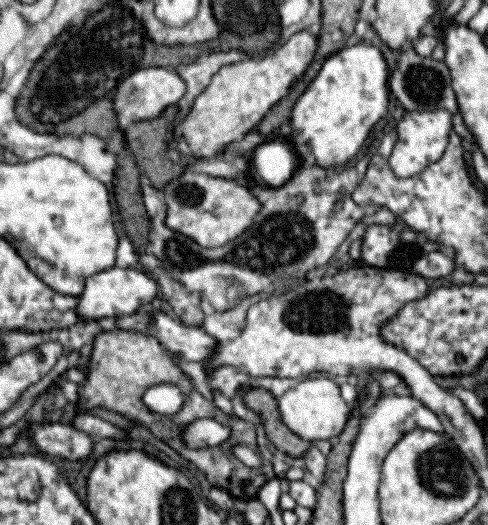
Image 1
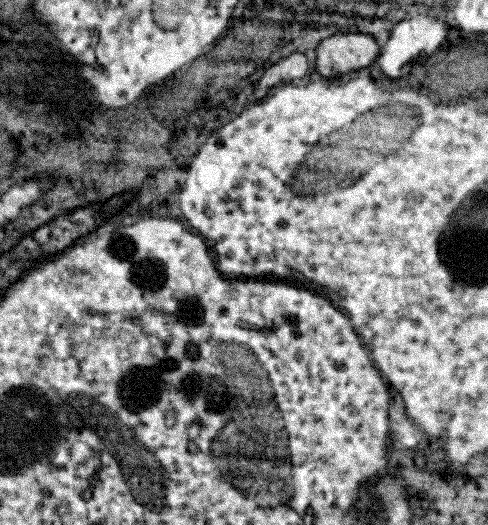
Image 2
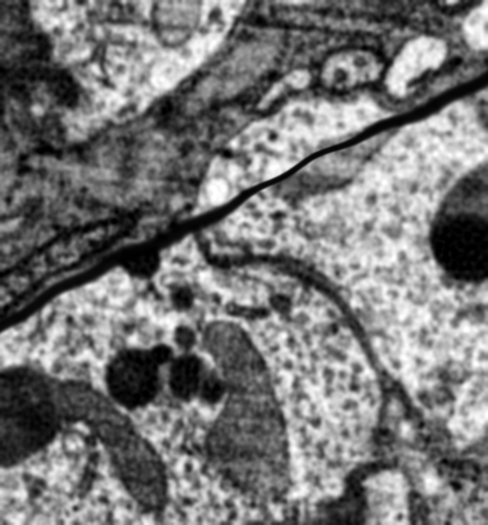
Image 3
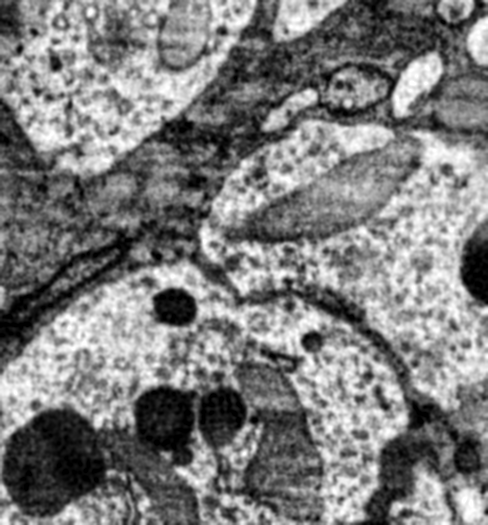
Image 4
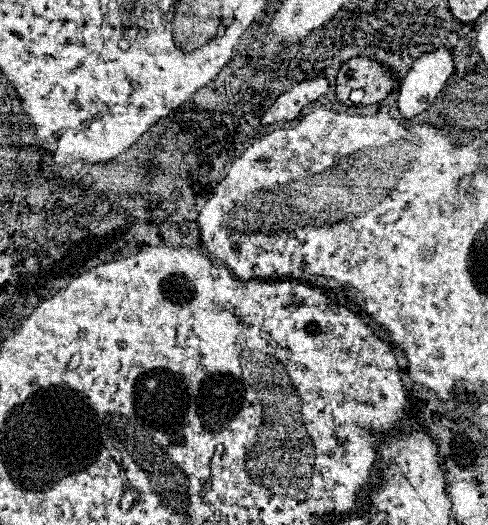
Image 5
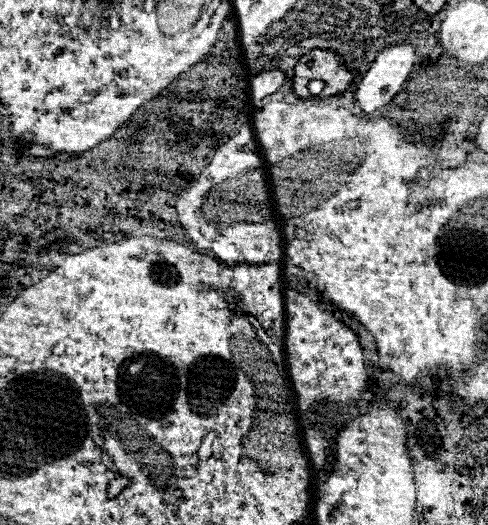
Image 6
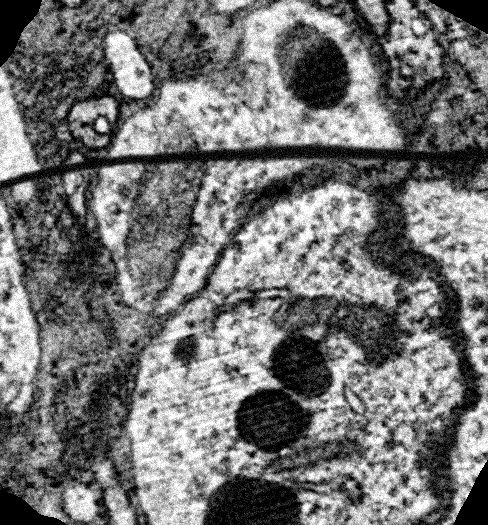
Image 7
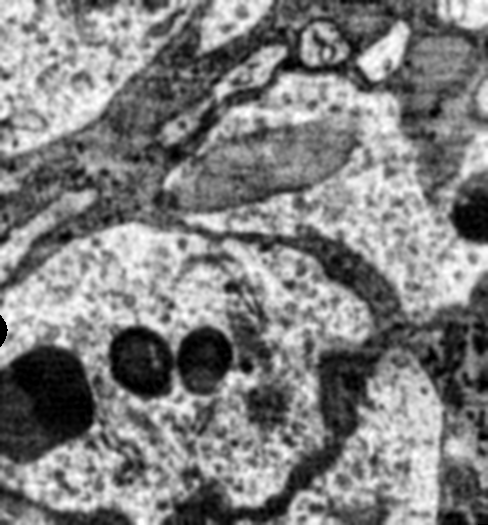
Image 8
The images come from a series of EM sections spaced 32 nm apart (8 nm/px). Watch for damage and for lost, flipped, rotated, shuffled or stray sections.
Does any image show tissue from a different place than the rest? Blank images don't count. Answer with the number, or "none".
1

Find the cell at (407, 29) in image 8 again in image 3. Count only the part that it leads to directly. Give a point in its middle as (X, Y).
(423, 55)

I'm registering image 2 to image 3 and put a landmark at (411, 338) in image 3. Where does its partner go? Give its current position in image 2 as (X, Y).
(415, 345)

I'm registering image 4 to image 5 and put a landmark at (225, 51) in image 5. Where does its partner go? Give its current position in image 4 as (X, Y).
(213, 67)

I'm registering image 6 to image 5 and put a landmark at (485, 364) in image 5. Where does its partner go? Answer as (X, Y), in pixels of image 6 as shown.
(452, 351)

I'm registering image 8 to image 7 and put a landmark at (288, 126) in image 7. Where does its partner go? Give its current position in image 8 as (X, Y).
(424, 210)

